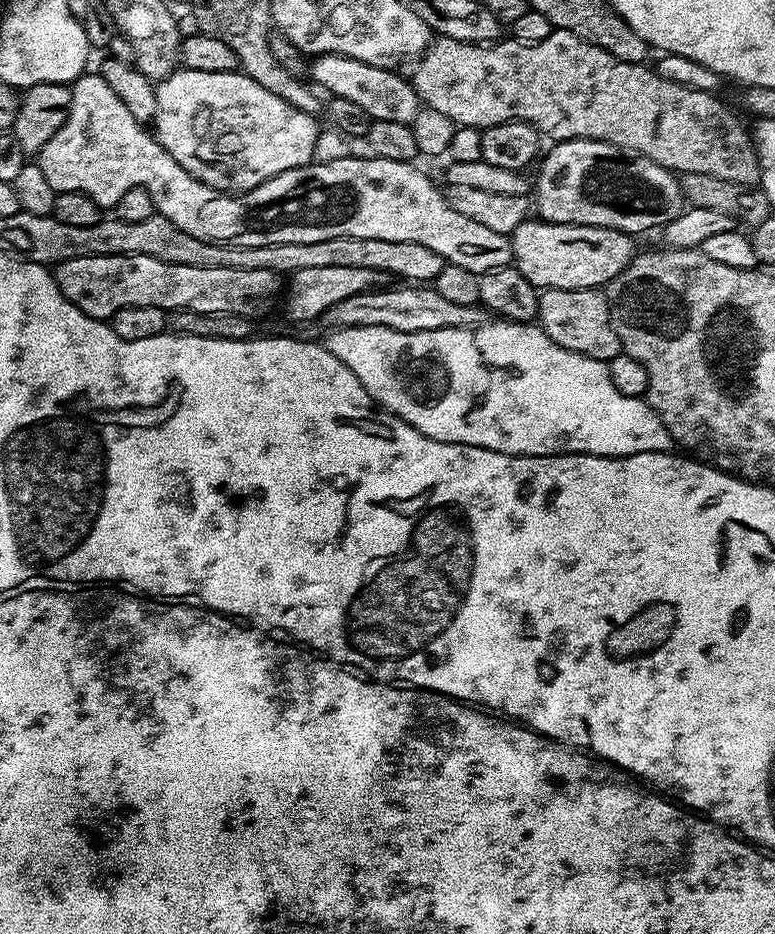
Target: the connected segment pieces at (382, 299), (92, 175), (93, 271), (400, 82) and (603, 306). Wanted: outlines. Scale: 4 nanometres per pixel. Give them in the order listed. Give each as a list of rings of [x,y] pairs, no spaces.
[[[380,286],[370,292],[354,294],[350,298],[342,298],[322,317],[325,329],[357,328],[358,326],[386,326],[390,330],[402,330],[402,334],[418,334],[422,330],[446,330],[447,328],[477,328],[485,323],[486,312],[480,304],[457,306],[449,302],[443,294],[438,294],[435,286],[400,286],[404,288],[388,288]]]
[[[84,75],[79,76],[76,81],[71,85],[72,89],[72,97],[70,98],[70,114],[66,118],[66,122],[62,126],[62,130],[58,130],[58,134],[54,134],[54,138],[50,138],[50,142],[46,142],[46,146],[43,150],[38,154],[38,163],[40,165],[40,169],[42,170],[42,174],[46,174],[47,180],[50,181],[50,186],[54,191],[57,192],[84,192],[86,195],[90,197],[90,199],[96,203],[102,210],[112,210],[115,209],[116,203],[118,202],[118,198],[122,198],[122,194],[126,194],[126,190],[134,190],[135,188],[144,188],[150,194],[150,198],[154,202],[154,206],[156,207],[157,213],[161,216],[165,216],[166,218],[170,218],[170,222],[174,222],[174,226],[178,226],[178,230],[186,230],[186,234],[194,234],[194,238],[202,238],[202,242],[210,242],[211,244],[229,244],[230,246],[270,246],[271,244],[281,244],[282,242],[326,242],[326,238],[386,238],[386,242],[418,242],[418,246],[426,246],[430,250],[434,250],[434,254],[438,254],[441,258],[441,261],[447,262],[449,264],[453,264],[454,266],[466,266],[466,270],[470,270],[471,272],[475,272],[477,274],[483,274],[485,272],[489,272],[490,270],[494,270],[495,268],[507,268],[509,265],[513,263],[512,258],[512,241],[509,239],[505,233],[502,232],[495,232],[494,230],[488,229],[486,226],[482,226],[478,222],[473,222],[471,218],[465,218],[463,214],[458,214],[458,210],[454,210],[448,204],[448,197],[445,195],[443,191],[439,192],[438,189],[432,185],[432,180],[430,177],[427,176],[426,173],[423,172],[420,168],[415,168],[417,165],[412,162],[390,162],[389,160],[377,160],[375,158],[367,158],[368,160],[363,160],[362,157],[356,156],[356,154],[349,154],[346,158],[338,158],[337,160],[325,160],[323,162],[313,162],[311,164],[303,164],[302,166],[298,166],[297,168],[291,168],[290,170],[286,170],[282,174],[278,174],[274,178],[270,178],[266,182],[262,182],[258,186],[254,186],[254,190],[250,190],[249,192],[237,192],[235,194],[229,194],[227,192],[217,192],[215,188],[209,188],[207,184],[203,184],[201,180],[198,178],[194,178],[188,173],[185,168],[182,166],[178,166],[178,162],[171,156],[171,154],[160,145],[160,141],[156,139],[155,135],[145,125],[138,123],[137,120],[130,115],[130,110],[126,110],[126,106],[122,106],[122,102],[118,102],[118,98],[114,95],[114,90],[110,90],[108,94],[94,94],[92,92],[92,96],[96,96],[96,100],[106,100],[106,102],[88,102],[88,94],[86,94],[86,102],[84,102]]]
[[[83,256],[70,258],[55,265],[54,275],[58,290],[78,310],[95,320],[107,321],[115,312],[126,306],[158,306],[165,310],[190,312],[229,312],[249,318],[264,316],[272,307],[277,307],[282,296],[282,280],[270,270],[251,268],[207,268],[206,266],[178,266],[149,256]]]
[[[318,56],[311,61],[310,76],[312,72],[311,83],[321,84],[328,91],[329,97],[337,96],[355,102],[357,106],[362,106],[362,110],[366,110],[366,114],[370,114],[373,120],[412,125],[422,106],[420,95],[414,90],[411,79],[404,77],[403,80],[398,73],[391,72],[390,69],[388,66],[358,62],[345,56]]]
[[[600,288],[543,289],[538,302],[538,326],[559,348],[582,354],[586,358],[607,362],[622,352],[618,334],[610,322],[607,295]]]

